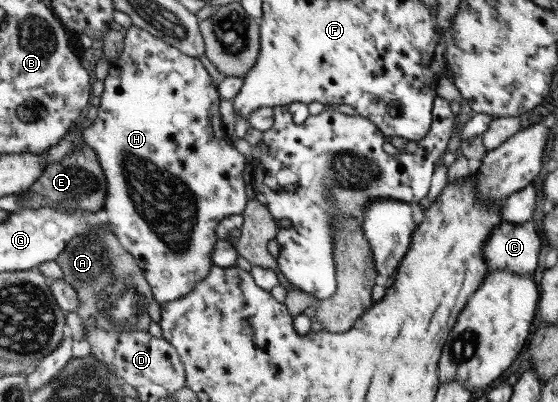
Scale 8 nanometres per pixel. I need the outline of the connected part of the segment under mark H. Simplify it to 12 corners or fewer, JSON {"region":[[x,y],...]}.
{"region":[[130,25],[82,128],[153,300],[209,273],[248,163],[197,58]]}

